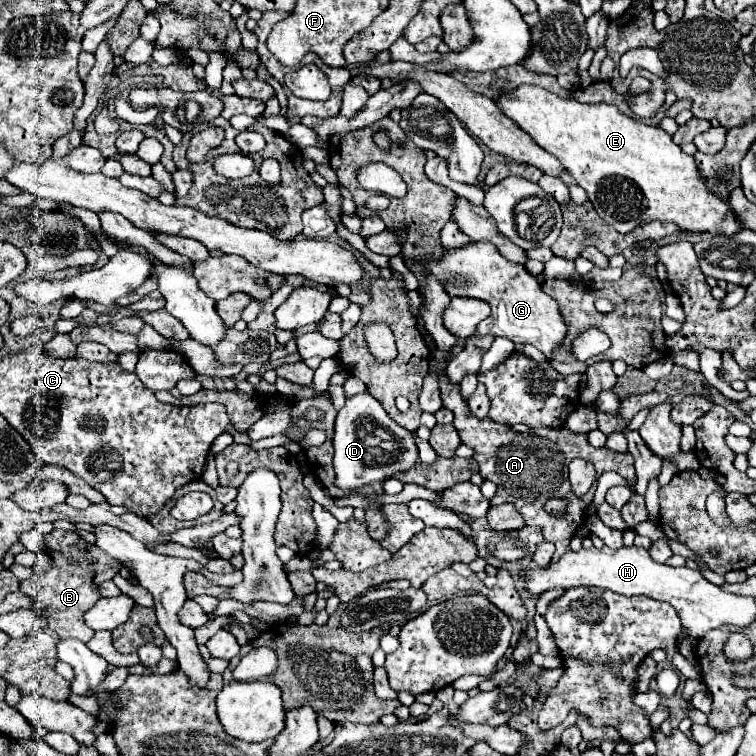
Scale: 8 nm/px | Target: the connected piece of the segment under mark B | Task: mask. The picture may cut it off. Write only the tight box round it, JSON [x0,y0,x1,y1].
[20,533,122,643]

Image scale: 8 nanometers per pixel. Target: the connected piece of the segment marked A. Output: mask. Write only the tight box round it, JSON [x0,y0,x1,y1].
[440,369,636,561]

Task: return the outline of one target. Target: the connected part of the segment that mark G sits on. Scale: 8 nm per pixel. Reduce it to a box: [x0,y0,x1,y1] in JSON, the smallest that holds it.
[428,243,568,359]

